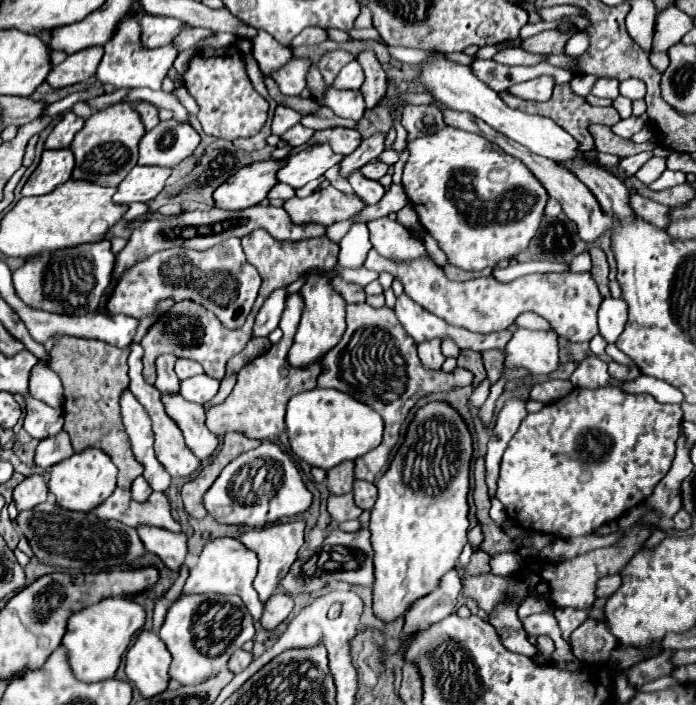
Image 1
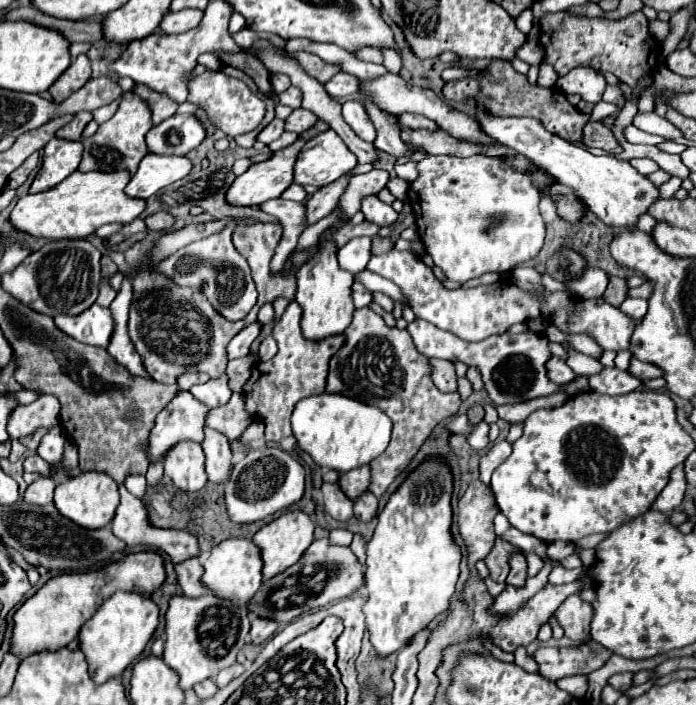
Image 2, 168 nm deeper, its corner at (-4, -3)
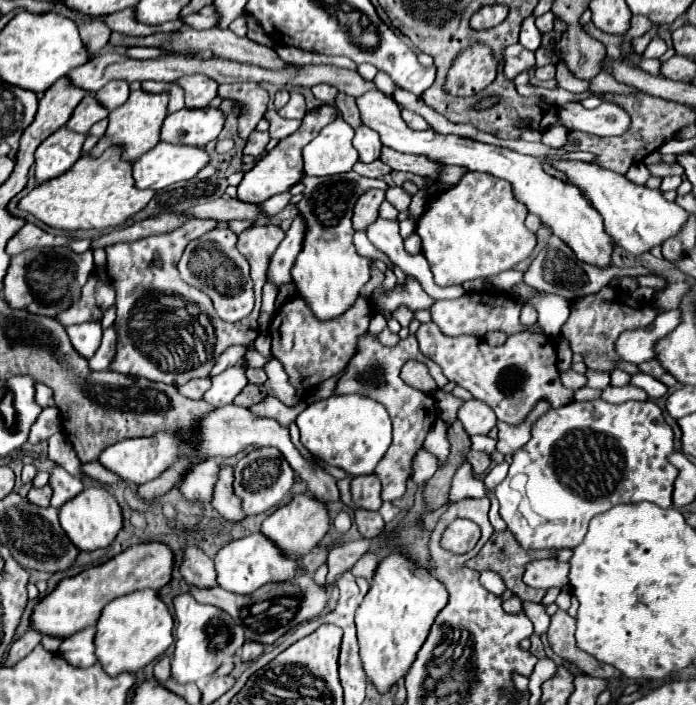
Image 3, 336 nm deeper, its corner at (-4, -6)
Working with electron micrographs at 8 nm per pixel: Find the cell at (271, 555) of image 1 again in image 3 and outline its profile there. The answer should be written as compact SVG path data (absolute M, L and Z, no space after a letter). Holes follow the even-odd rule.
M301 494L301 496L293 496L289 504L277 508L261 526L261 532L271 538L289 558L297 558L297 556L303 556L307 554L313 546L317 546L321 542L321 538L327 534L331 526L331 520L329 520L329 512L327 512L327 506L309 496L309 494Z

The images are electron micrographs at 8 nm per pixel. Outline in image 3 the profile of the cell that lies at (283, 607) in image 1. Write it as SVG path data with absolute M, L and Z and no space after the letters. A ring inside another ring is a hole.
M245 642L241 648L241 660L243 662L251 662L257 656L261 656L265 652L265 646L259 646L257 642Z

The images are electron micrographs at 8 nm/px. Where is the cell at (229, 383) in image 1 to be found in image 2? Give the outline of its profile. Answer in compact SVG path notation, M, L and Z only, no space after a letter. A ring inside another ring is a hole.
M251 357L229 361L229 365L227 365L227 377L229 377L229 389L233 393L241 393L241 387L249 379L249 373L251 373L251 367L255 365L255 361L257 359L251 359Z

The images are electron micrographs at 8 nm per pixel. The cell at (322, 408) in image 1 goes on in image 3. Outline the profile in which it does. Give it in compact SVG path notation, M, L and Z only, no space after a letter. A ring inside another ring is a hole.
M361 394L331 396L311 402L299 416L297 426L303 446L329 466L345 470L349 476L373 474L375 466L391 446L391 418L387 410Z

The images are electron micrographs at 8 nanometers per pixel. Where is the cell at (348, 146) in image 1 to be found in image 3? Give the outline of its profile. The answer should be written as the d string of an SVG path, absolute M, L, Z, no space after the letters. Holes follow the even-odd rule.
M325 104L325 106L319 106L311 112L305 114L305 118L301 120L301 126L295 134L279 140L279 144L267 154L263 156L261 160L257 160L257 164L245 172L241 184L237 186L237 194L239 194L239 200L243 202L251 202L251 204L259 204L275 194L281 194L281 192L287 192L293 184L297 184L301 178L303 178L303 156L301 156L301 150L305 144L309 144L319 132L323 126L331 124L335 118L337 118L337 108Z

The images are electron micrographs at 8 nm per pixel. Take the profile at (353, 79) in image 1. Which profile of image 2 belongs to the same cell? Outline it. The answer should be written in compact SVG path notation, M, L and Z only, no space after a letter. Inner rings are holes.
M341 71L341 73L335 75L331 81L327 81L325 87L327 87L327 93L329 93L331 97L353 97L353 95L357 95L357 91L359 91L359 83L361 83L359 77Z

